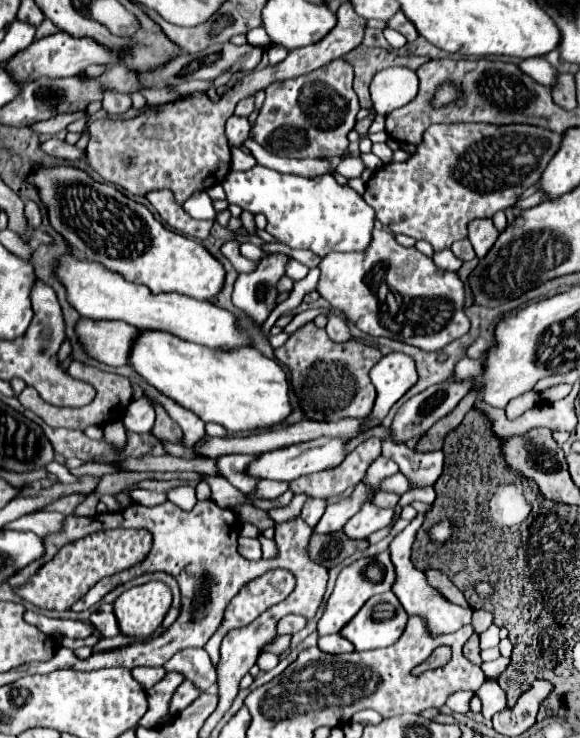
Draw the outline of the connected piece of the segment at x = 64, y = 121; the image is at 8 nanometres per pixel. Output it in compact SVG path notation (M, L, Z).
M77 112L77 114L57 114L57 116L49 118L49 120L37 122L37 124L33 126L33 130L35 130L37 134L57 134L57 132L65 130L67 124L71 124L73 120L79 120L79 118L85 116L85 114L87 114L87 112Z

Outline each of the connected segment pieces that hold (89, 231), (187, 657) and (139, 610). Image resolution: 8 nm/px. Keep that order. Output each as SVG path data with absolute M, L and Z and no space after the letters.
M35 166L27 174L27 184L39 190L53 230L67 240L77 258L99 262L129 282L149 286L155 294L179 292L195 300L209 300L223 288L223 266L199 242L171 232L143 204L127 198L115 186L95 182L73 166Z
M203 648L179 650L169 662L165 662L165 670L185 674L185 678L195 682L201 690L207 690L217 682L217 670Z
M147 582L125 590L113 604L121 634L151 636L169 612L171 600L171 590L163 582Z

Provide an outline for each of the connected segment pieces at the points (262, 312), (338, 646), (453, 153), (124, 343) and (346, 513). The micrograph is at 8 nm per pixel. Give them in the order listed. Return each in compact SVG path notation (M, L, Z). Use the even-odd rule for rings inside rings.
M271 254L261 260L257 270L251 274L239 274L233 290L233 306L247 314L253 326L263 326L271 310L277 306L275 284L285 274L285 264L289 256Z
M331 634L331 636L321 636L319 638L319 648L329 654L343 654L343 652L353 652L353 644L345 640L341 634Z
M433 124L409 160L385 164L373 174L363 198L375 210L377 220L393 234L427 240L435 250L451 248L453 242L467 238L471 220L493 218L495 212L513 206L529 186L537 184L545 166L559 150L561 140L563 134L529 124Z
M79 318L75 334L89 358L107 366L125 366L129 364L129 350L137 336L137 328L117 320Z
M359 484L349 498L343 498L343 500L339 500L335 504L329 504L325 514L321 516L319 524L315 526L315 530L321 532L321 534L329 534L329 532L341 530L345 526L345 522L361 508L361 504L365 502L367 494L369 494L367 486Z

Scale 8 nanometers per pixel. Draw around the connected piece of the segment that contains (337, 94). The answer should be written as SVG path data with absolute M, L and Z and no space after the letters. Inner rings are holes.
M337 58L329 62L327 66L313 70L305 76L275 82L265 90L265 104L257 116L255 128L251 130L255 134L255 140L269 150L271 154L285 156L285 158L331 158L331 156L343 156L347 150L347 134L355 128L359 112L357 94L353 90L353 66L345 62L343 58Z

